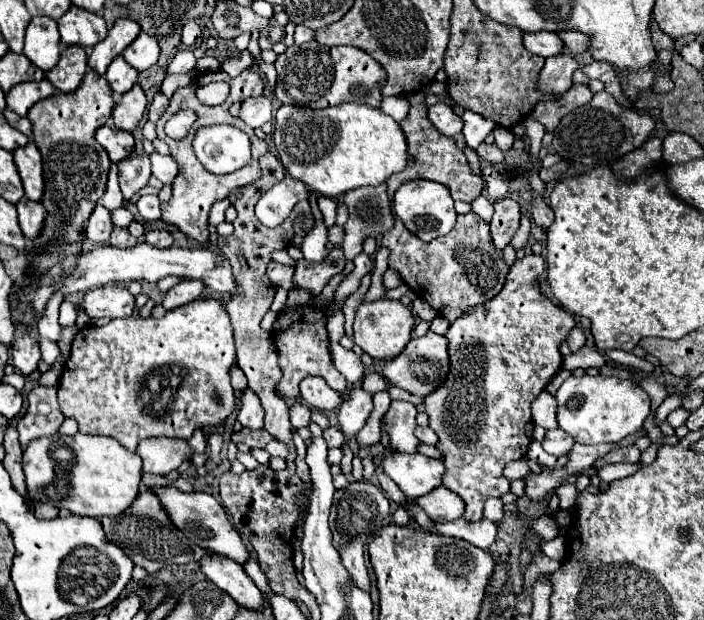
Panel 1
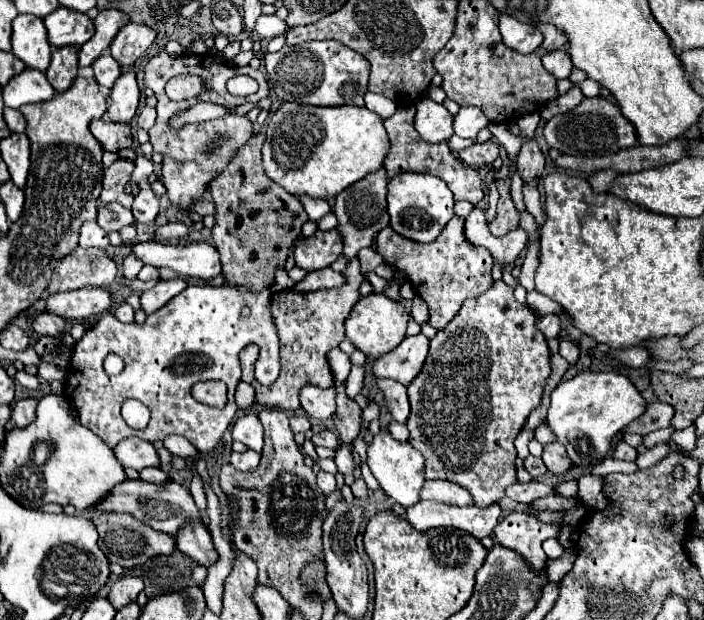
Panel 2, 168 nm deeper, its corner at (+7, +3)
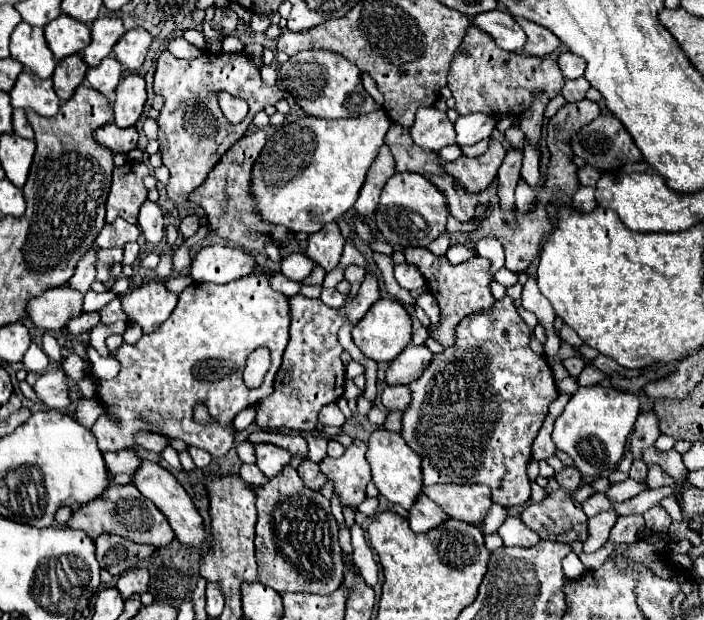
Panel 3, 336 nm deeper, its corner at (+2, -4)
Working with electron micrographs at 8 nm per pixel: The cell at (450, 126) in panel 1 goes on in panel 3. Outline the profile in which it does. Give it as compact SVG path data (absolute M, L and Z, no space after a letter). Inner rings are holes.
M419 108L415 124L411 126L411 138L425 150L439 152L443 146L455 144L455 130L447 114L437 108Z

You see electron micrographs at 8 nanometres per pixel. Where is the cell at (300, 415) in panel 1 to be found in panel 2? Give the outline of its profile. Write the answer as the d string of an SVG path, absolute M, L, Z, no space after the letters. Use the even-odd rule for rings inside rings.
M292 415L290 417L290 427L292 427L292 433L306 433L312 425L310 425L310 419L308 417Z

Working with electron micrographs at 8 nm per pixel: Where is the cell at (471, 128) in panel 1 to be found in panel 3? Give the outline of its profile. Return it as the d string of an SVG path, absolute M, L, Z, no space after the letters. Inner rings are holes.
M467 114L467 116L459 116L455 122L455 130L457 130L457 144L459 146L467 146L467 144L475 144L483 138L489 138L491 132L495 128L495 118L489 114Z

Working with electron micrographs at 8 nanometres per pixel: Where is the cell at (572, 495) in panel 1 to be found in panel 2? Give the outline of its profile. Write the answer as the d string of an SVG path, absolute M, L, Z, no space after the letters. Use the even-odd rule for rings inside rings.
M508 513L494 529L498 543L518 551L534 569L546 567L546 553L542 551L542 543L550 537L558 537L558 533L558 525L540 523L536 517L526 513Z

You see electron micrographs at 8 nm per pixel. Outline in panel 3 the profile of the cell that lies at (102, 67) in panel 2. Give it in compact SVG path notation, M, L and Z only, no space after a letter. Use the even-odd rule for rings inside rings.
M109 54L99 66L87 70L85 80L103 96L111 96L121 80L121 64L115 60L113 54Z

